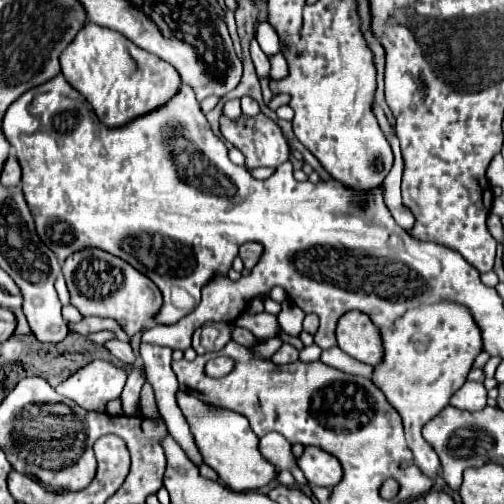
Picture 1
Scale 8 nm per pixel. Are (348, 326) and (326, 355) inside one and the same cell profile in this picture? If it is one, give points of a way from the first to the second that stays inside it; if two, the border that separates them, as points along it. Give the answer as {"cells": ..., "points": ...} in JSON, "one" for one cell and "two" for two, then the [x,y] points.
{"cells":"two","points":[[337,346],[341,350],[343,350],[345,354],[348,354],[352,359],[354,359],[354,361],[359,361],[374,367]]}

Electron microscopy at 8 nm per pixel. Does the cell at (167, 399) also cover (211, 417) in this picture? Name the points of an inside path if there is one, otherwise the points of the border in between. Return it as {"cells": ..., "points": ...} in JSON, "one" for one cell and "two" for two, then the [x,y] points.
{"cells":"two","points":[[179,390],[177,392],[177,404],[189,423],[197,443],[197,448],[199,448],[204,462]]}

